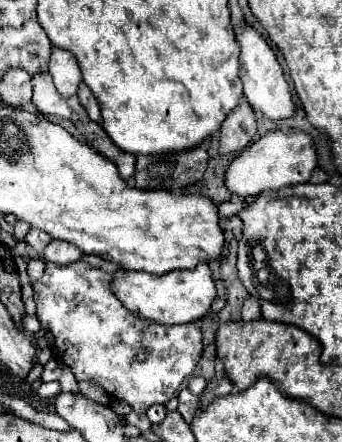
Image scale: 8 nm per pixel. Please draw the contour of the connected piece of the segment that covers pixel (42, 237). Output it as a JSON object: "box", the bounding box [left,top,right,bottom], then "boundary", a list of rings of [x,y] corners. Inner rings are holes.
{"box":[24,229,52,253],"boundary":[[[30,229],[28,233],[26,233],[26,239],[24,239],[36,253],[42,253],[42,249],[52,241],[52,237],[48,235],[48,233],[42,233],[42,231],[38,231],[38,229]]]}

